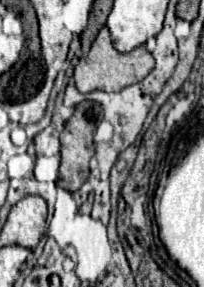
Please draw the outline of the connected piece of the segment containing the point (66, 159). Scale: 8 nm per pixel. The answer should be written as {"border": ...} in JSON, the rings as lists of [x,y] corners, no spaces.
{"border":[[[84,100],[74,108],[74,114],[66,122],[60,134],[60,188],[68,192],[76,192],[88,178],[88,164],[94,156],[92,134],[96,130],[96,120],[100,114],[100,106]]]}

